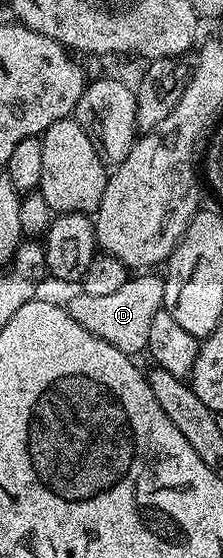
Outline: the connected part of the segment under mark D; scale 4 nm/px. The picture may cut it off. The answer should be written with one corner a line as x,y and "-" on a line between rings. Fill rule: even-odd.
137,273
110,295
91,297
84,293
77,293
70,303
67,303
69,316
87,333
107,341
115,349
119,349
130,357
144,352
149,346
151,337
151,321
155,321
155,313
159,313
165,306
165,281
157,273

